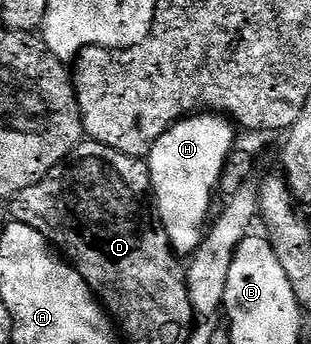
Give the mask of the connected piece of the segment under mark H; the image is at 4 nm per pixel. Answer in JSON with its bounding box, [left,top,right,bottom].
[149,115,237,255]

